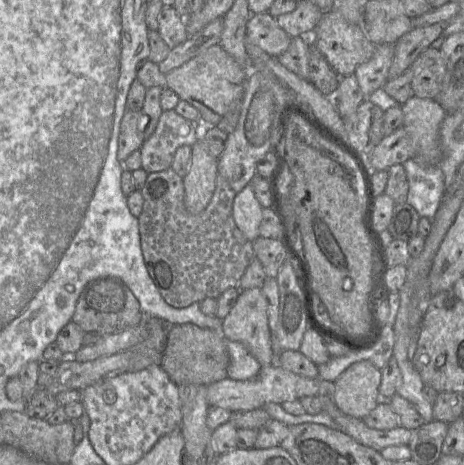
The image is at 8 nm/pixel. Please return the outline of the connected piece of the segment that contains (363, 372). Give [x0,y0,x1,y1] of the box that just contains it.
[333,361,381,419]

